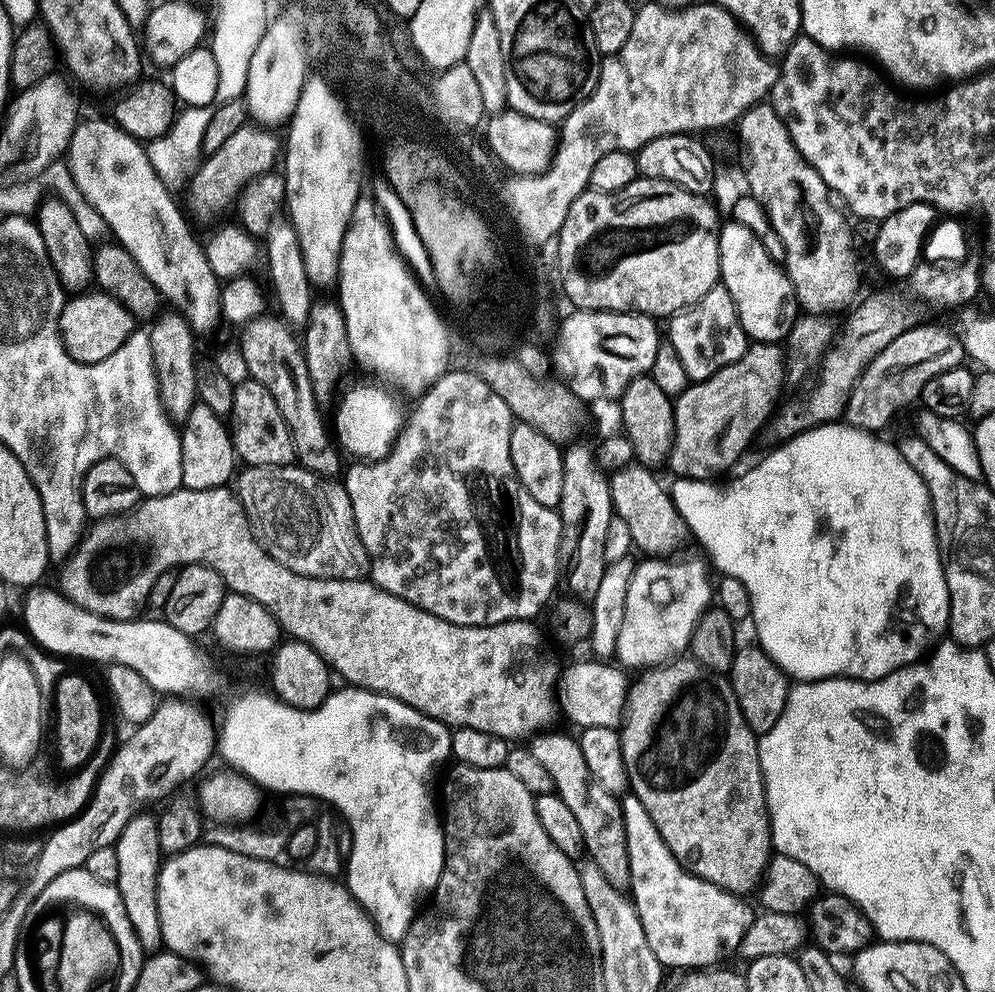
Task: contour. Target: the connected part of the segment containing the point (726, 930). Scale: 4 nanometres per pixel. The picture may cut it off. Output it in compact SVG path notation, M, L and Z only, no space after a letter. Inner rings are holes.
M628 794L623 797L626 854L630 858L630 899L646 930L646 942L665 969L716 966L723 956L737 951L754 917L739 895L724 892L718 886L695 876L676 861L662 842L658 826L646 814L646 806ZM707 964L712 964L708 965Z

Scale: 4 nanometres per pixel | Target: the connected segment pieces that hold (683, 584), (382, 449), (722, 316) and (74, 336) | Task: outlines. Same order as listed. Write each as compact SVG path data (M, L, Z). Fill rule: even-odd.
M672 558L639 561L626 593L626 610L616 639L615 659L625 669L635 670L677 659L680 651L691 645L696 624L713 600L713 581L708 581L708 572L698 561L688 560L685 564L675 564Z
M360 384L341 398L334 432L338 437L339 447L345 453L348 451L352 456L361 456L364 459L361 461L364 462L379 462L392 451L397 437L402 432L400 408L386 389L379 388L376 384Z
M717 282L713 288L706 290L697 304L689 304L684 311L675 313L667 324L667 343L678 350L678 358L682 358L682 366L686 366L686 374L692 382L710 378L718 370L722 370L722 366L738 362L750 343L750 337L740 325L734 298L730 298L730 290L726 290L722 282Z
M85 290L73 295L65 303L60 319L60 337L66 350L83 364L97 364L110 358L110 354L124 347L137 328L138 321L132 312L113 296L99 290Z

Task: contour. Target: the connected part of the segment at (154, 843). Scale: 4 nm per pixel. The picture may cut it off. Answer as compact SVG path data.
M137 814L126 822L122 834L115 842L118 854L118 878L116 889L120 892L122 906L126 910L126 918L130 918L130 926L138 938L141 949L151 954L161 951L164 939L162 926L158 922L158 904L156 902L156 879L160 876L162 853L158 842L157 817Z

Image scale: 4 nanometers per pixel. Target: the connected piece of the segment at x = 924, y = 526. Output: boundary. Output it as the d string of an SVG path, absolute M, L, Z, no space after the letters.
M847 422L822 424L818 428L809 428L807 432L802 432L785 439L788 441L781 448L774 449L761 464L754 465L745 476L738 477L729 488L720 489L716 485L716 482L706 480L676 478L671 481L673 483L670 484L672 501L678 510L678 514L683 518L684 523L688 525L689 533L693 537L697 536L700 539L701 546L712 555L713 562L721 568L719 571L723 575L738 578L738 582L742 582L746 586L746 590L750 594L750 602L752 603L750 620L751 623L756 623L757 638L755 637L755 639L758 641L759 647L763 648L765 654L784 672L787 672L789 677L795 678L797 681L811 682L813 680L826 680L829 678L851 678L866 681L881 680L882 677L889 676L890 673L904 668L907 664L917 663L943 637L940 635L945 635L948 632L948 587L946 586L946 578L944 577L944 563L940 560L940 547L936 545L936 525L932 522L932 504L928 500L928 487L922 482L922 478L918 478L914 466L910 466L910 462L906 462L906 458L902 458L899 447L895 443L887 444L886 441L879 440L880 438L879 435L871 432L863 432L860 428L853 428Z

